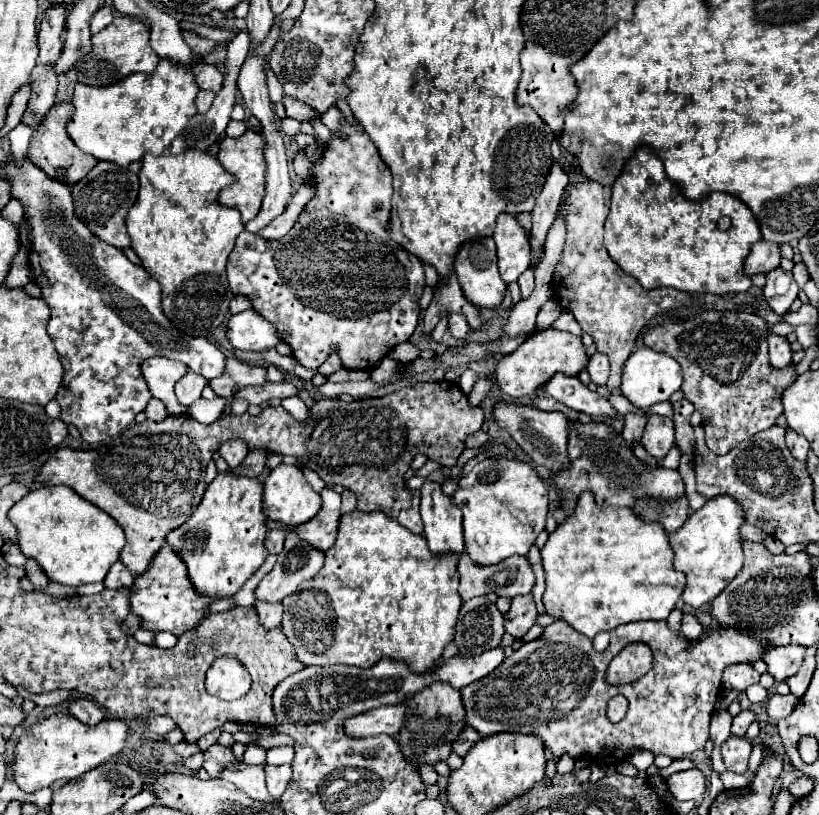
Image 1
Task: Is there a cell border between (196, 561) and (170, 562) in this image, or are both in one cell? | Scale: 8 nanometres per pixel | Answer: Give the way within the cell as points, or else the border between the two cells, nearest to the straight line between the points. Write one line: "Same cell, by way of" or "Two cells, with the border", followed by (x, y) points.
Two cells, with the border (167, 543), (171, 544), (180, 555), (180, 558), (184, 559), (184, 564), (188, 567), (189, 577), (196, 590), (199, 590), (204, 596), (215, 599)

